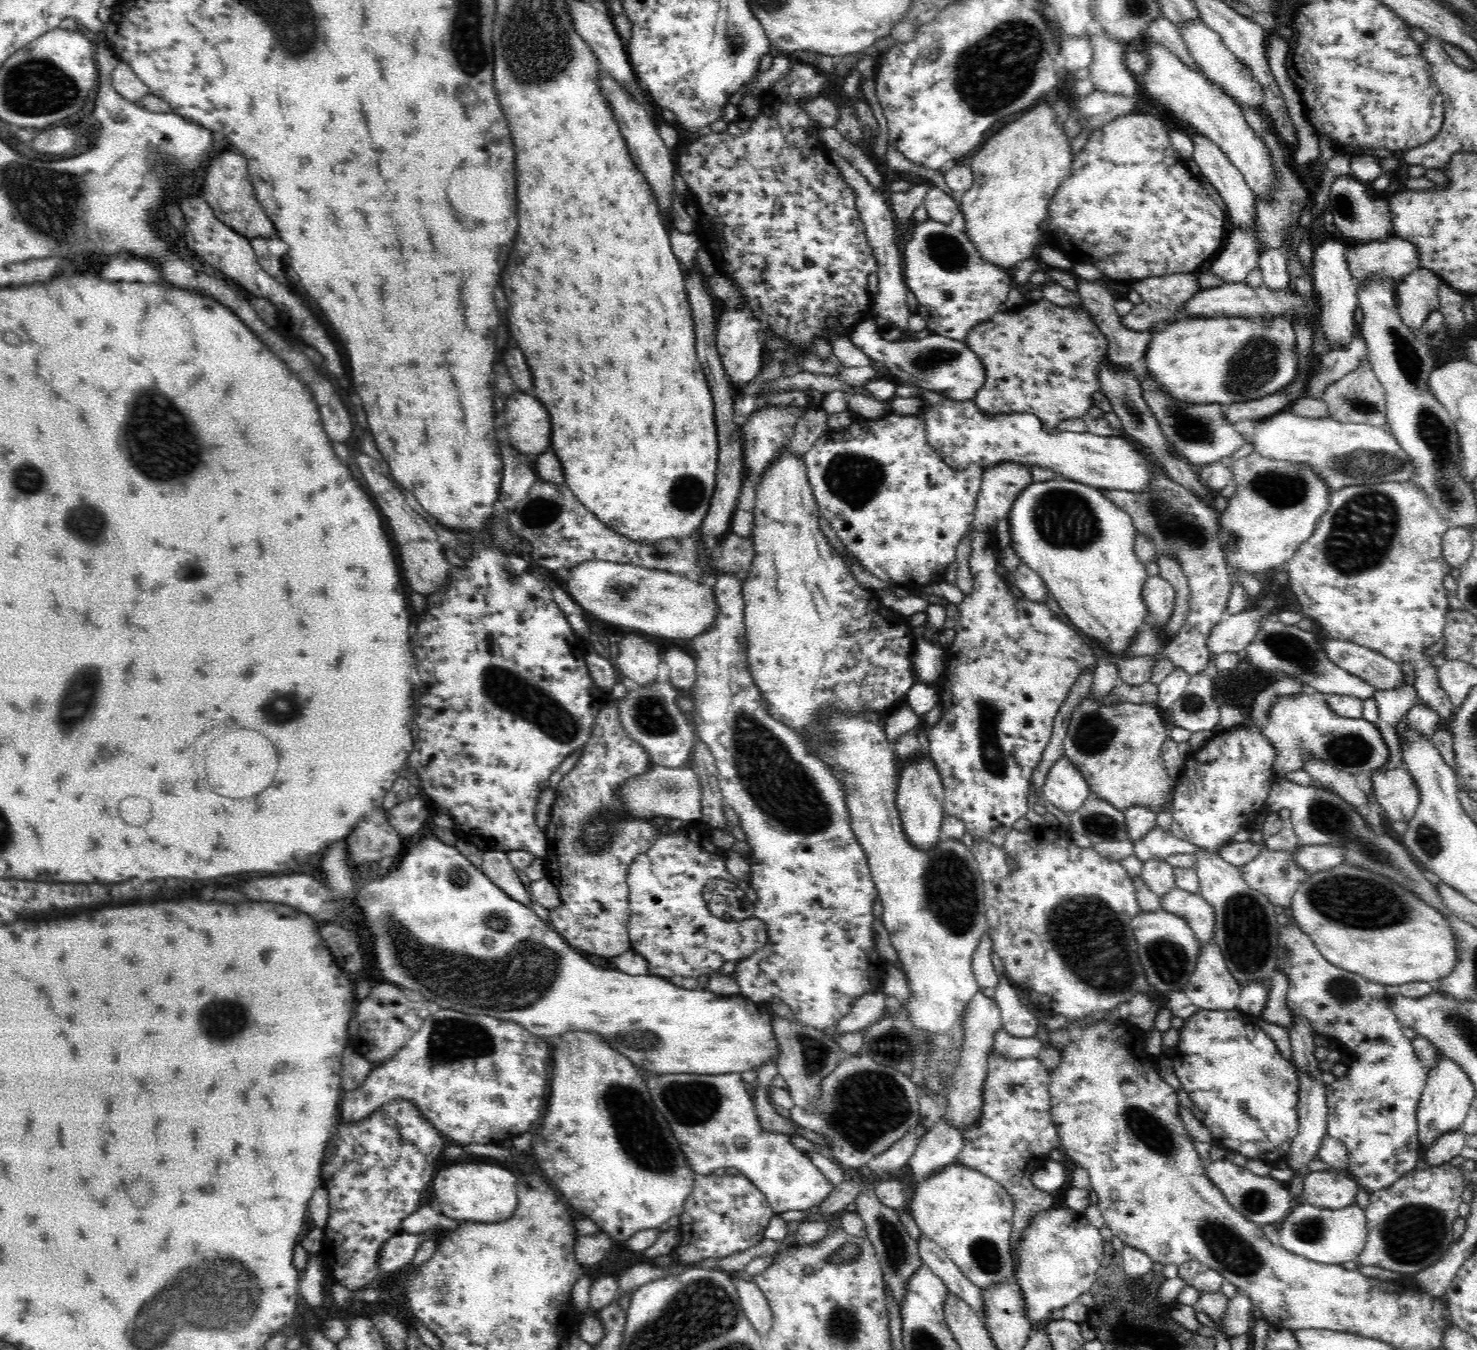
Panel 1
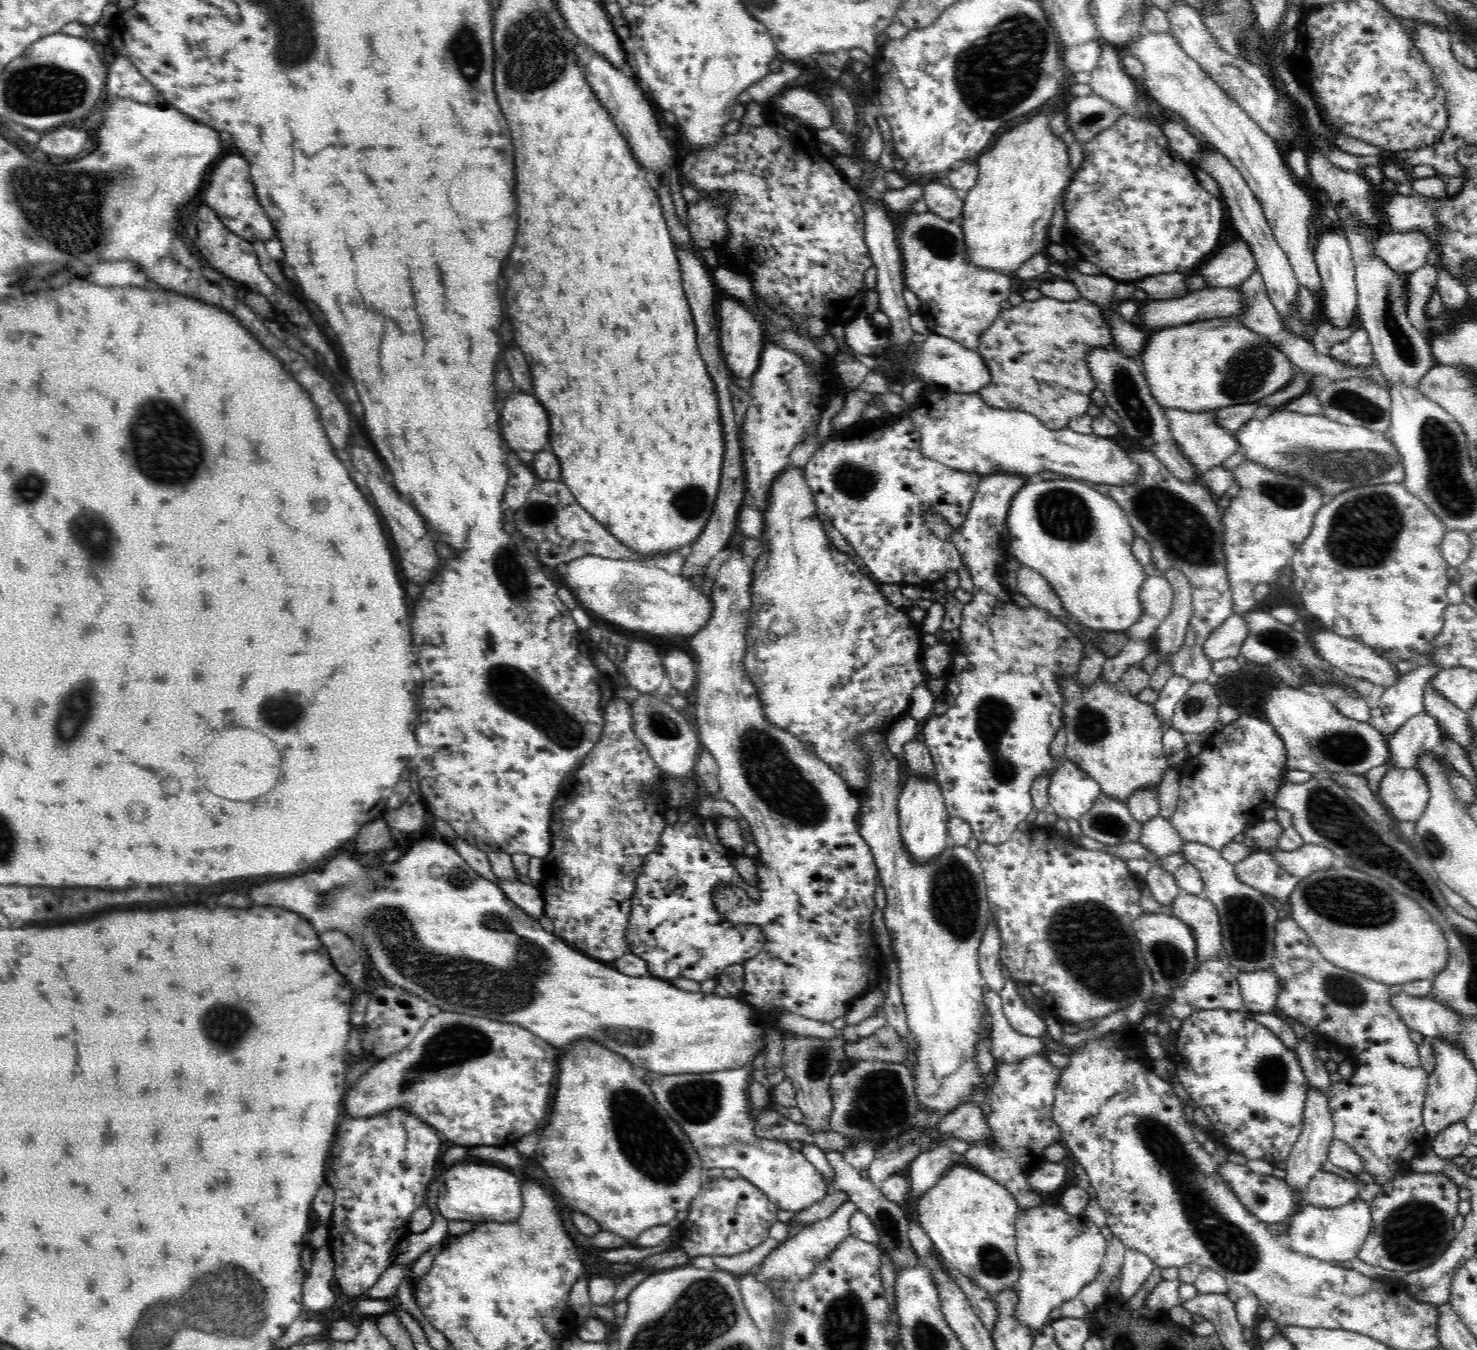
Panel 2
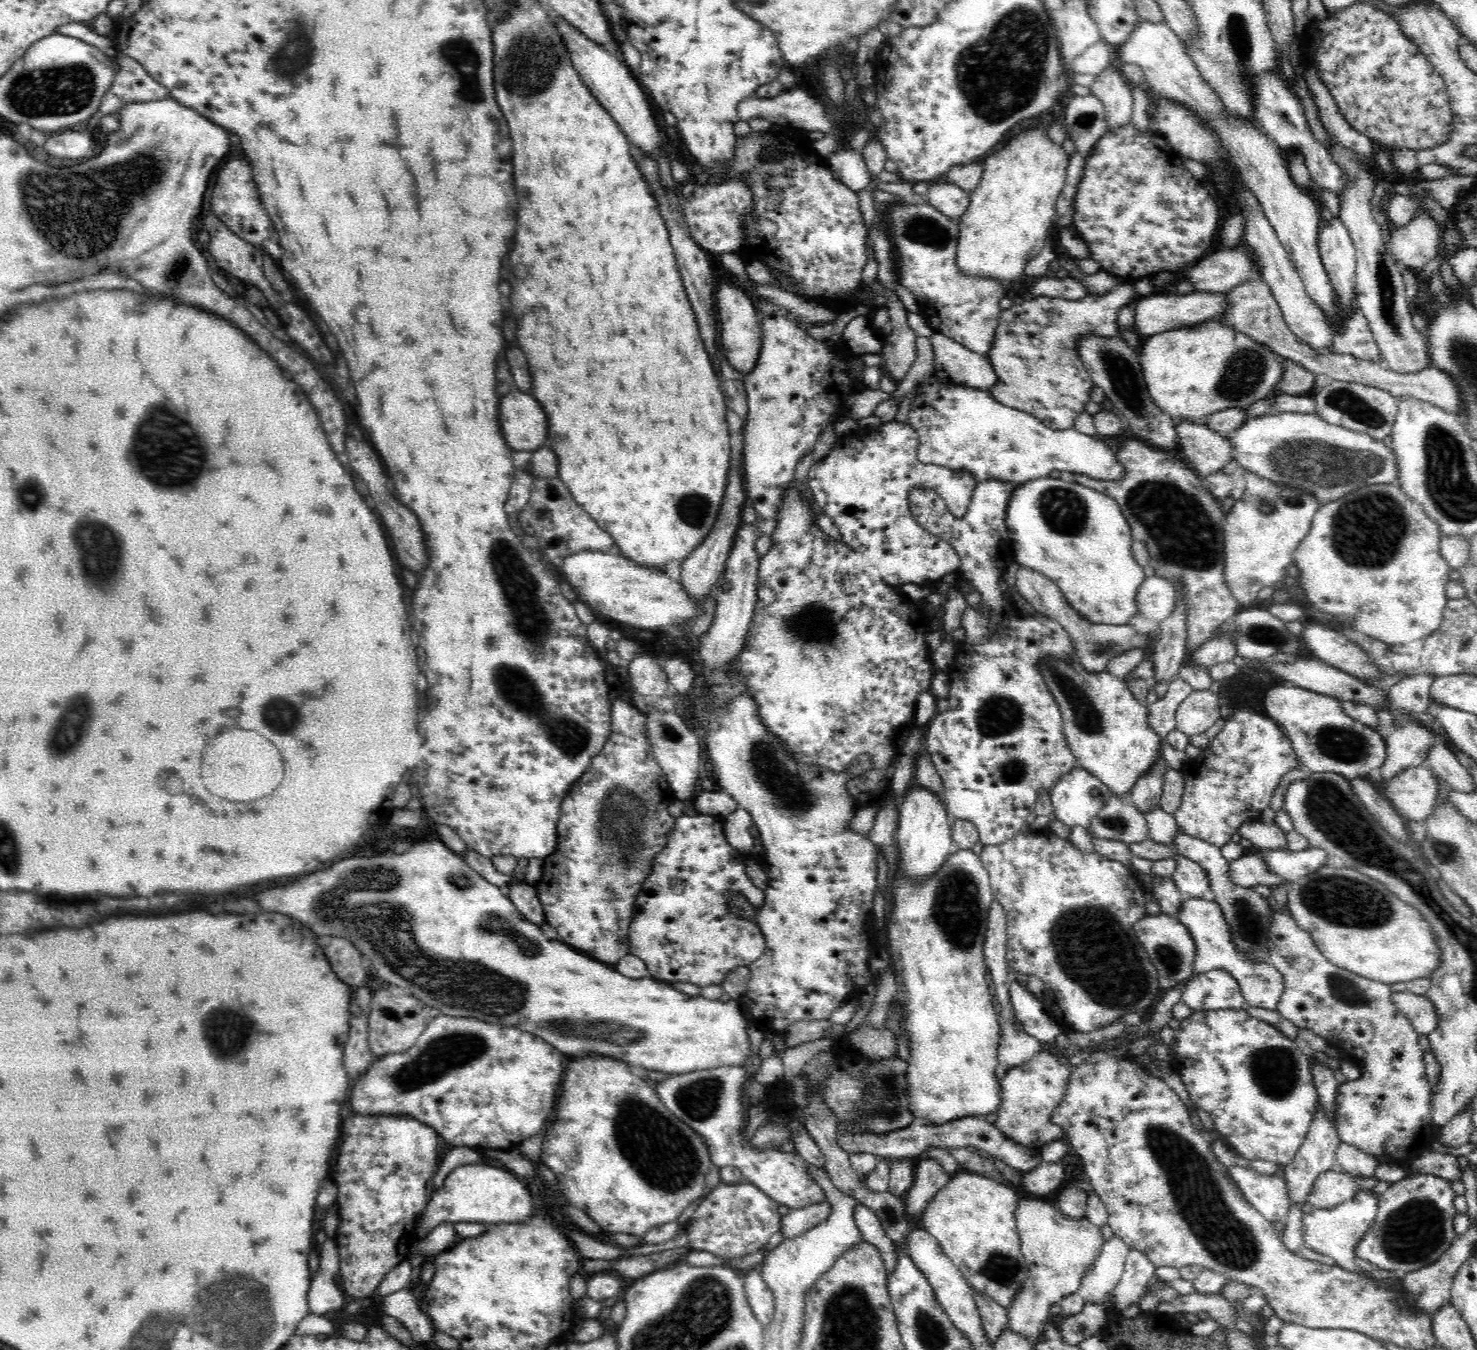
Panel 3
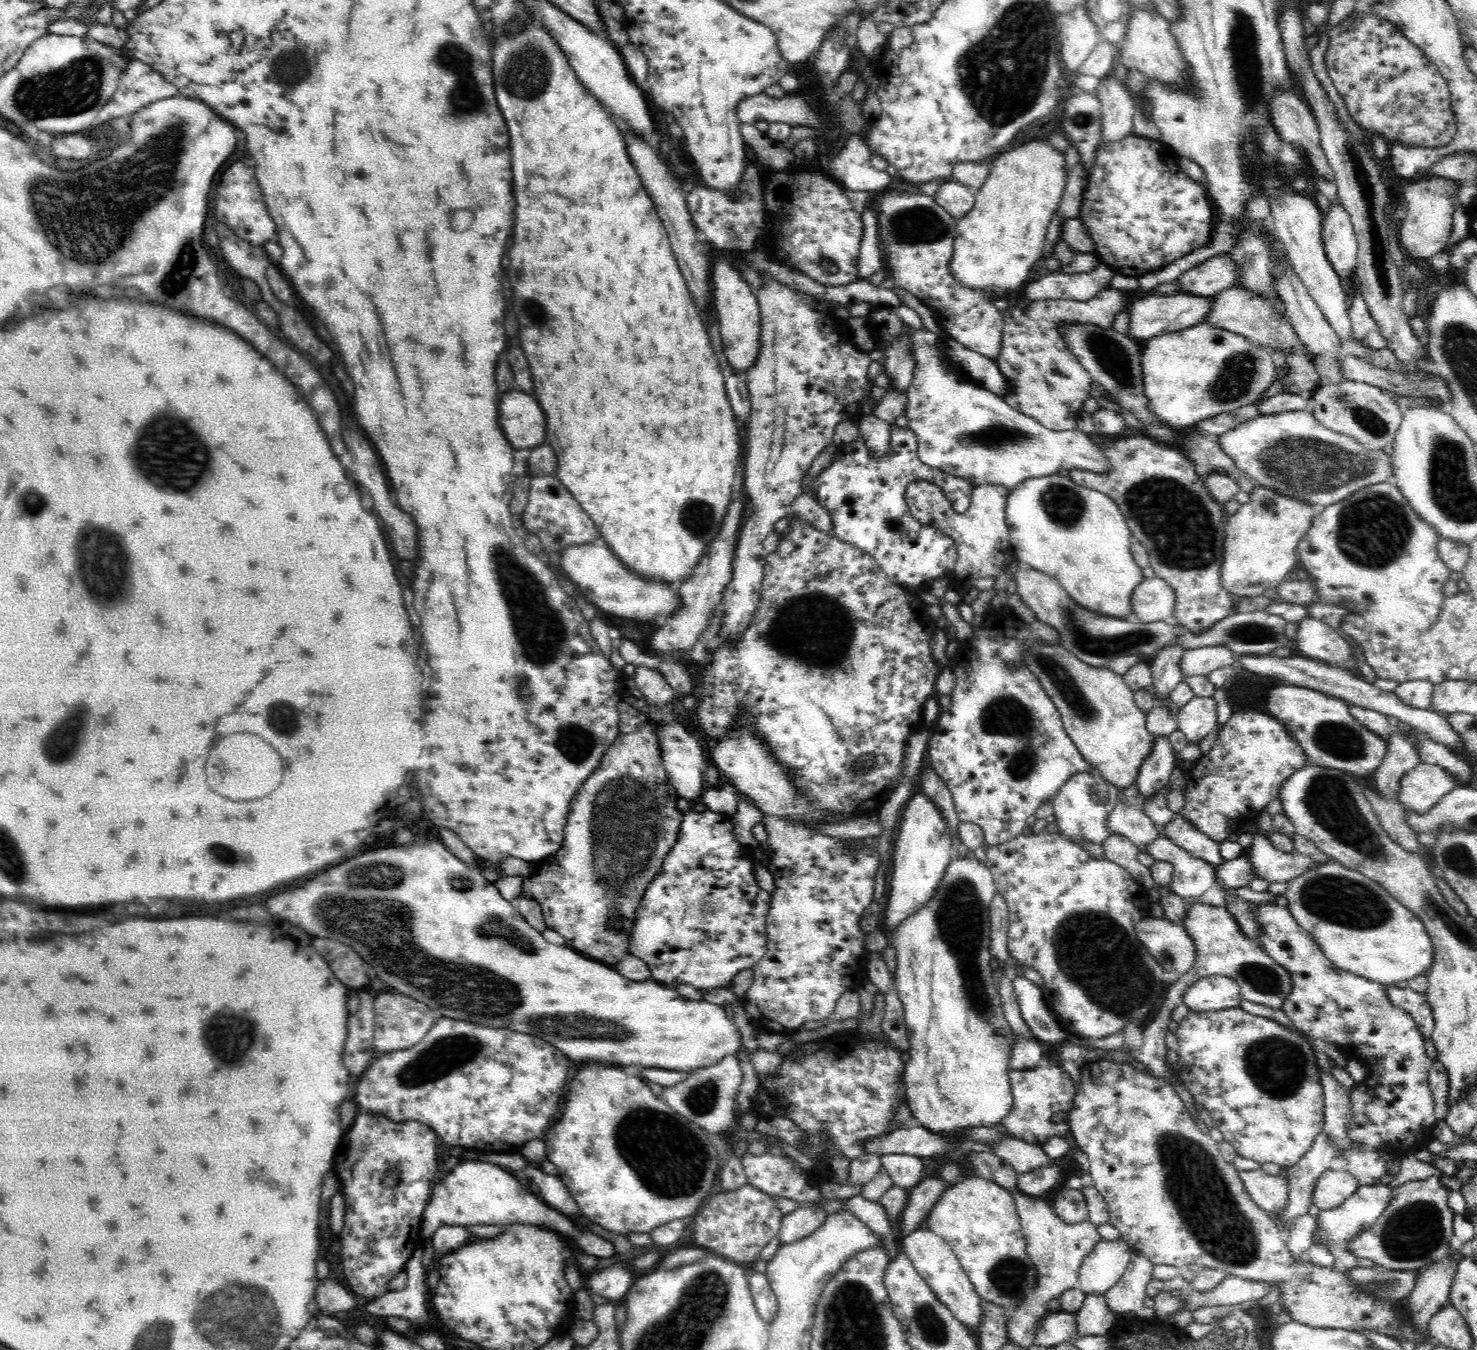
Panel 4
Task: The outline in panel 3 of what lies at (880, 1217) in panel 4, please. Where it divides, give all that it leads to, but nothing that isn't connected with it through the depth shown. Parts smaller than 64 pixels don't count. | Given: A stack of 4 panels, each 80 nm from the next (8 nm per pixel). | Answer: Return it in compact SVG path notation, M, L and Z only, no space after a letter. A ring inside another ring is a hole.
M860 1202L854 1207L854 1220L856 1220L856 1227L864 1236L864 1241L876 1246L882 1254L886 1266L886 1278L888 1278L897 1264L898 1254L894 1242L886 1235L874 1210Z

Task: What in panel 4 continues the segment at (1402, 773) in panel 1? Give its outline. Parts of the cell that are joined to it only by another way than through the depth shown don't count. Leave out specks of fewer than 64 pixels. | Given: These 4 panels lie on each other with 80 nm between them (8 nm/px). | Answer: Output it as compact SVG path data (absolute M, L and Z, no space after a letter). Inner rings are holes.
M1421 763L1402 778L1397 800L1406 810L1425 813L1458 786L1456 779L1444 768Z

